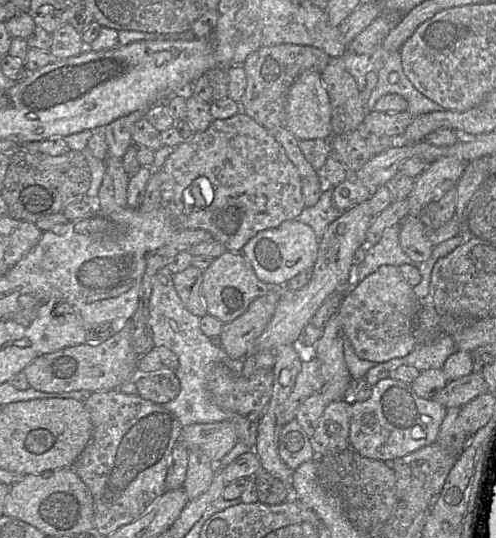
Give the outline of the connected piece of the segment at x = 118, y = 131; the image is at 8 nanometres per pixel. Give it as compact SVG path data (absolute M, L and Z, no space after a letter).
M132 112L115 119L102 129L108 145L108 157L123 159L127 149L133 144L133 126L139 119L144 117L145 112Z

